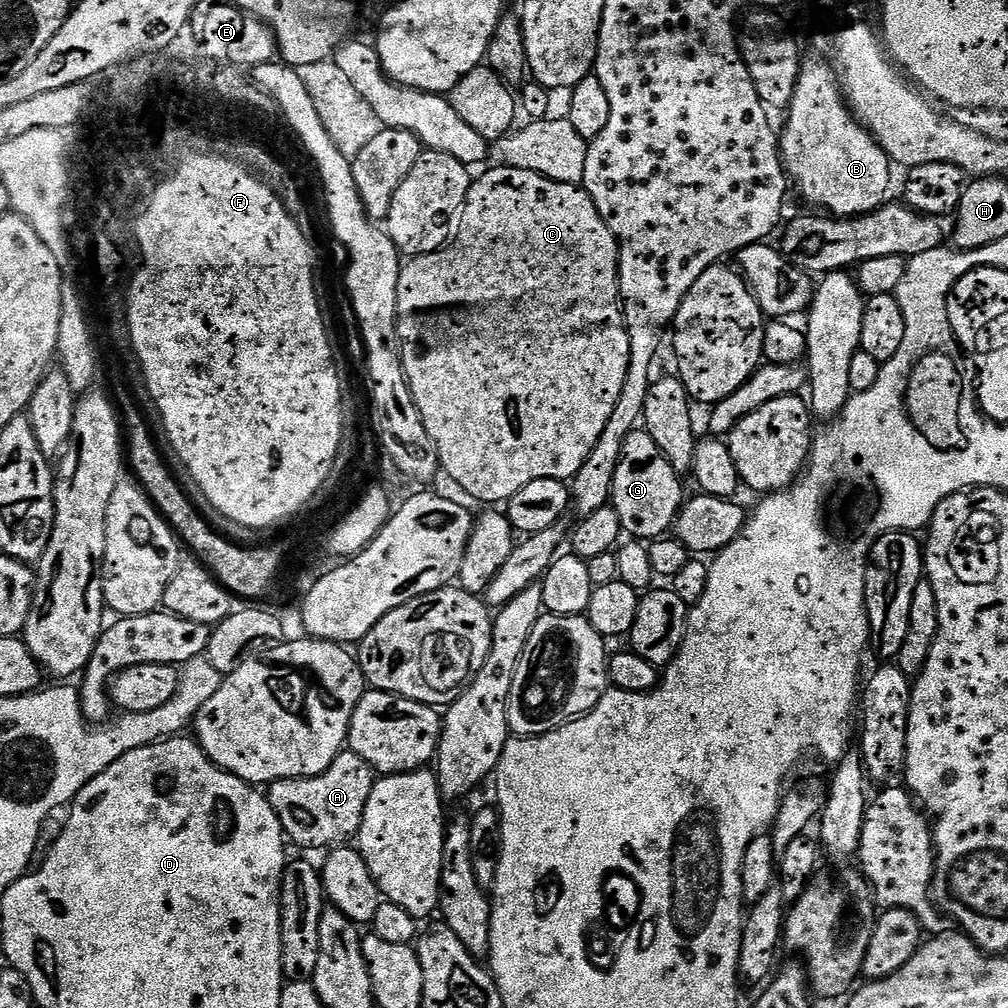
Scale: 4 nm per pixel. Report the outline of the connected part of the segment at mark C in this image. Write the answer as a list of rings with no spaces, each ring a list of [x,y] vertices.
[[[495,170],[488,176],[488,180],[473,179],[471,193],[464,203],[464,218],[462,221],[462,234],[455,237],[454,242],[447,245],[446,250],[431,252],[423,258],[412,258],[407,261],[406,266],[400,269],[400,357],[402,366],[408,374],[408,385],[416,398],[418,410],[424,413],[424,425],[426,434],[432,436],[433,442],[440,450],[440,467],[446,470],[476,500],[500,500],[506,502],[513,492],[520,489],[521,484],[534,482],[541,476],[553,478],[571,478],[576,475],[577,468],[582,466],[586,458],[590,458],[592,444],[598,442],[602,430],[606,430],[608,413],[614,410],[616,398],[622,394],[624,385],[624,372],[630,366],[630,338],[624,327],[624,309],[618,299],[618,241],[614,233],[606,226],[606,222],[601,220],[598,214],[598,206],[592,204],[592,199],[586,195],[583,187],[559,184],[553,180],[546,180],[542,174],[533,172],[518,172],[515,170]]]

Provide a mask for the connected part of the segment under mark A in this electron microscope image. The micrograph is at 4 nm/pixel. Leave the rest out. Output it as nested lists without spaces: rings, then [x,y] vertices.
[[[345,750],[317,776],[295,776],[293,780],[275,780],[267,785],[266,795],[278,822],[282,822],[284,835],[300,848],[331,850],[344,846],[351,838],[359,837],[366,802],[378,779],[377,773],[358,754]]]

